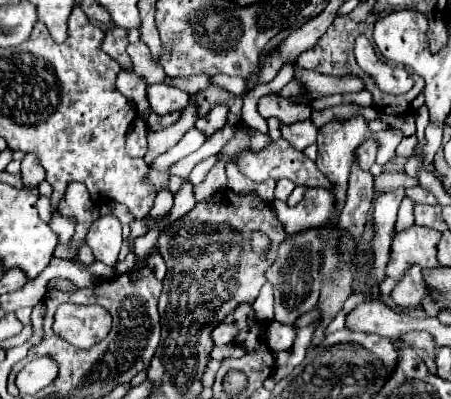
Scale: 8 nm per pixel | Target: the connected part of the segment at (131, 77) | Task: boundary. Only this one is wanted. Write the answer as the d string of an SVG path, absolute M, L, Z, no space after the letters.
M121 71L117 75L117 89L129 99L129 103L137 109L137 111L147 111L149 103L147 103L147 83L137 77L133 71Z

